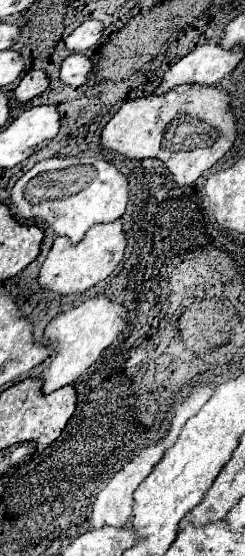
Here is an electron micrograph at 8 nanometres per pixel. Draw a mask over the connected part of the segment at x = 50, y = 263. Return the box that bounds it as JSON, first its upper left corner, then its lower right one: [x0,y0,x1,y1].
[37,220,125,296]

